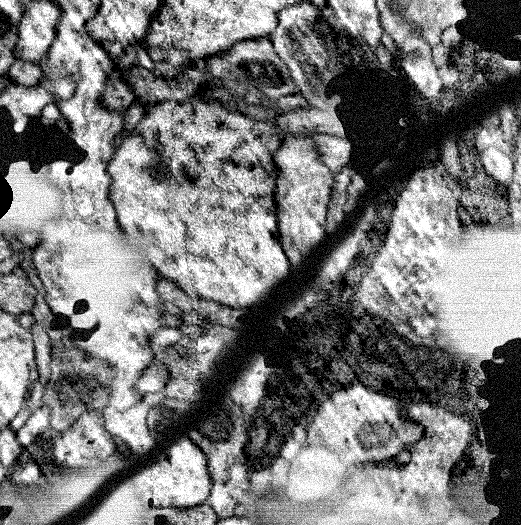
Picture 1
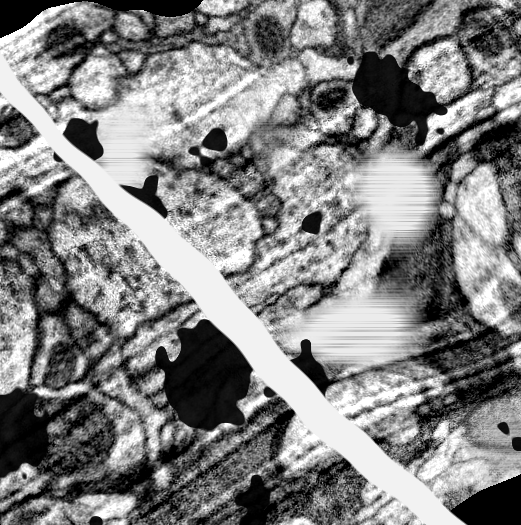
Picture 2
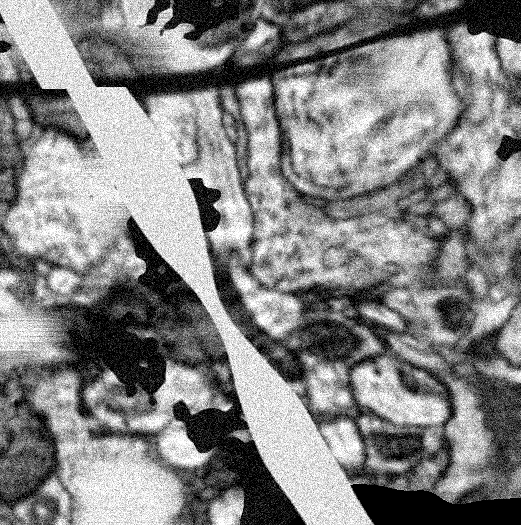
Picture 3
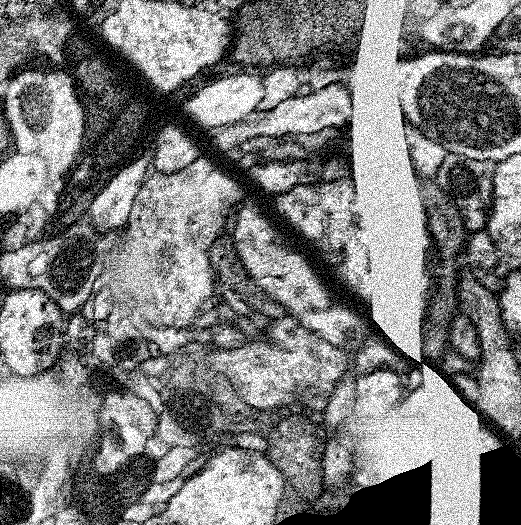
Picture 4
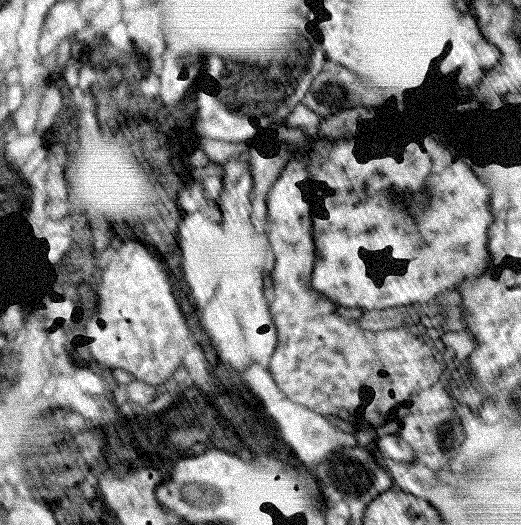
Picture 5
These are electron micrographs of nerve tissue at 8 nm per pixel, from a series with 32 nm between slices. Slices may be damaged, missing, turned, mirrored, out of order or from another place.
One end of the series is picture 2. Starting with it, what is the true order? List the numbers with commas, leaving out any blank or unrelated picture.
2, 1, 5, 3, 4

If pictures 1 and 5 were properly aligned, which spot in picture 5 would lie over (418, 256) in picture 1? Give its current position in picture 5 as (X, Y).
(147, 326)

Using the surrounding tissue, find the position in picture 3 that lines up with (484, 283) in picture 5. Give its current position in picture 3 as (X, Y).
(455, 136)

